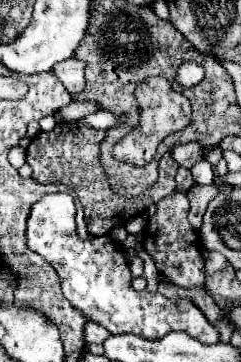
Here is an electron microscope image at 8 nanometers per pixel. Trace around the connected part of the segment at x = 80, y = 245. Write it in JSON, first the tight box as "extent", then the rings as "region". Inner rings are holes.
{"extent":[27,192,219,344],"region":[[[55,192],[55,194],[45,194],[41,196],[27,218],[27,246],[37,252],[39,256],[43,256],[59,274],[61,278],[61,288],[63,288],[63,296],[81,312],[85,312],[85,316],[101,326],[105,326],[111,334],[137,334],[149,340],[157,340],[163,338],[165,334],[173,332],[173,330],[185,330],[189,336],[195,336],[199,342],[203,344],[215,344],[219,342],[219,332],[209,324],[209,320],[205,318],[205,314],[189,300],[189,298],[181,298],[181,300],[169,300],[159,292],[137,292],[131,284],[133,284],[133,276],[127,264],[127,252],[113,242],[111,236],[97,236],[97,238],[89,238],[89,240],[81,240],[77,236],[75,230],[75,202],[73,196],[67,192]]]}

